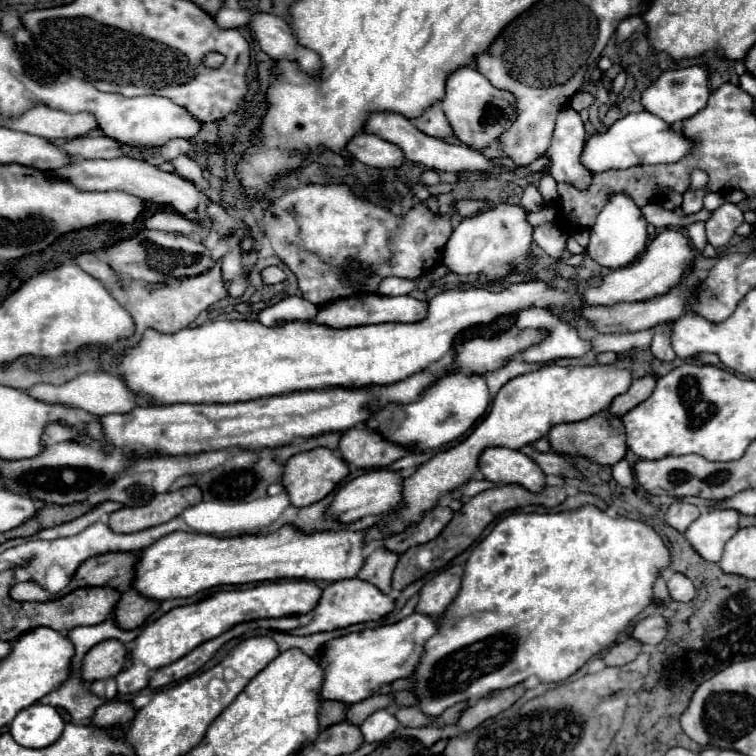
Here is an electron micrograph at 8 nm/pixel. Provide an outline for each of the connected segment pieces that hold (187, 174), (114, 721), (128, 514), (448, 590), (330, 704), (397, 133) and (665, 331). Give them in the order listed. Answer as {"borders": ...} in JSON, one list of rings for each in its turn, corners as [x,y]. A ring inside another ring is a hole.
{"borders":[[[[181,155],[181,157],[177,157],[177,159],[171,161],[171,163],[175,165],[177,175],[181,175],[183,179],[189,179],[191,183],[195,183],[195,185],[201,187],[201,189],[209,189],[209,181],[203,177],[201,167],[199,167],[191,157]]],[[[107,701],[93,713],[91,725],[101,727],[101,729],[109,729],[109,727],[129,723],[133,719],[133,715],[135,715],[135,709],[129,703],[125,703],[125,701]]],[[[191,485],[173,493],[155,495],[143,507],[123,507],[109,515],[109,527],[115,533],[135,533],[171,521],[183,509],[201,503],[201,489]],[[193,495],[193,501],[191,501]]],[[[453,565],[449,569],[439,571],[419,591],[419,601],[417,601],[415,613],[431,615],[431,617],[443,613],[443,609],[459,593],[459,577],[461,575],[463,575],[463,567],[461,565]]],[[[321,701],[321,705],[319,705],[321,727],[331,727],[331,725],[343,721],[345,719],[345,709],[347,709],[347,705],[343,705],[339,701]]],[[[383,111],[369,113],[369,117],[365,121],[365,133],[377,135],[377,137],[397,145],[403,151],[403,157],[407,161],[419,163],[427,169],[449,171],[449,173],[485,173],[485,175],[489,175],[495,169],[495,163],[491,159],[487,159],[481,151],[475,151],[467,145],[451,145],[443,139],[427,137],[425,133],[419,133],[419,129],[415,129],[415,125],[411,125],[411,121],[399,113],[383,113]]],[[[665,325],[661,331],[657,331],[657,335],[653,337],[653,343],[651,343],[651,353],[655,359],[659,361],[673,361],[675,355],[673,355],[673,349],[671,349],[671,341],[669,341],[669,325]]]]}

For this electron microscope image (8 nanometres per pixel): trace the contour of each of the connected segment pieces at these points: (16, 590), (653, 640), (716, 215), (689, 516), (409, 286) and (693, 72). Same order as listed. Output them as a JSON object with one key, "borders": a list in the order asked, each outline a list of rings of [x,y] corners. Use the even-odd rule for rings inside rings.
{"borders":[[[[33,581],[15,583],[15,585],[11,587],[9,595],[11,595],[13,601],[45,601],[45,599],[51,597],[43,587],[35,585]]],[[[647,617],[639,623],[635,623],[631,637],[643,645],[657,645],[663,641],[667,633],[667,623],[663,617]]],[[[723,203],[719,209],[711,213],[711,217],[705,221],[707,231],[707,243],[713,247],[721,247],[729,243],[733,237],[733,231],[743,223],[743,213],[735,203]]],[[[675,501],[675,503],[667,509],[667,513],[665,513],[665,521],[667,521],[667,525],[671,525],[671,527],[677,529],[679,533],[683,533],[699,515],[701,515],[699,507],[689,505],[689,503]]],[[[385,277],[377,293],[379,295],[409,295],[417,287],[417,279],[401,279],[401,277]]],[[[687,67],[687,69],[675,69],[665,71],[647,91],[641,95],[641,103],[647,111],[655,113],[667,123],[683,123],[685,119],[699,113],[709,99],[709,87],[707,87],[707,69],[705,67]]]]}

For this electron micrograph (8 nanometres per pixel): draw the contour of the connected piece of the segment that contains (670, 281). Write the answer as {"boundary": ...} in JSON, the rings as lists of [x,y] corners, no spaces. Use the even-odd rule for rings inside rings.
{"boundary":[[[667,229],[667,231],[659,233],[647,245],[645,253],[633,265],[629,265],[625,269],[617,269],[613,273],[609,273],[607,277],[595,279],[597,287],[591,287],[585,293],[585,301],[589,305],[613,305],[619,301],[643,301],[643,299],[667,293],[681,279],[683,269],[691,267],[693,255],[695,255],[695,251],[689,247],[687,237],[683,237],[675,229]]]}

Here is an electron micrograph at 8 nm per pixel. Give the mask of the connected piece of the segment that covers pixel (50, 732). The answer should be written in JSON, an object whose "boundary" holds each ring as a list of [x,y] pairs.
{"boundary":[[[35,703],[17,713],[9,733],[13,739],[29,749],[43,749],[53,745],[63,733],[63,719],[51,705]]]}

